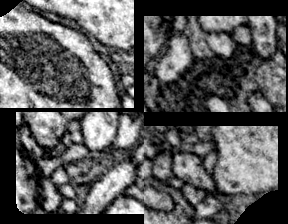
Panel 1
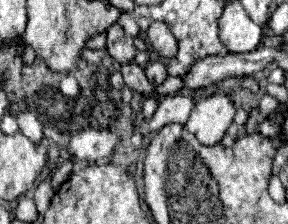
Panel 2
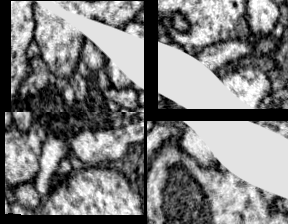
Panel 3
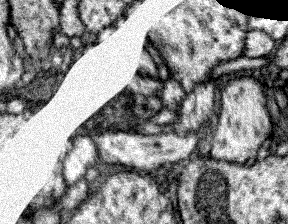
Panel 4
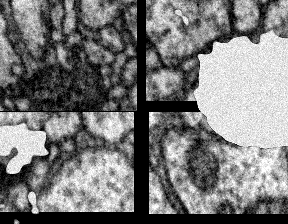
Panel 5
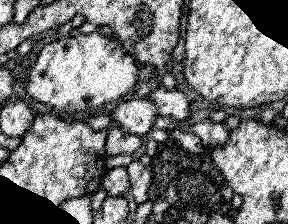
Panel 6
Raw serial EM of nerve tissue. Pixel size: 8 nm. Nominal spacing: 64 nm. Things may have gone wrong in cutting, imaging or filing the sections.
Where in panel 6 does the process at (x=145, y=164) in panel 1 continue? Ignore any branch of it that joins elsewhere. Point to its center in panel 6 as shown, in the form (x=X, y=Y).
(x=119, y=141)

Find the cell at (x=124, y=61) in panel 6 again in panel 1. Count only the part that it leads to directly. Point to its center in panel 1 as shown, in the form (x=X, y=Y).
(x=98, y=127)

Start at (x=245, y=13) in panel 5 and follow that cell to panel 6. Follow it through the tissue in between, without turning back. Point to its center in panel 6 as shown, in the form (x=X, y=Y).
(x=15, y=117)

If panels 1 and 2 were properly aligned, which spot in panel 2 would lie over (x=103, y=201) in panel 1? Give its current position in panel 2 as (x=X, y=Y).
(x=247, y=59)

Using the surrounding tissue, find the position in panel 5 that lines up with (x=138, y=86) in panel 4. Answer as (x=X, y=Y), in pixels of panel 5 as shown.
(x=103, y=59)

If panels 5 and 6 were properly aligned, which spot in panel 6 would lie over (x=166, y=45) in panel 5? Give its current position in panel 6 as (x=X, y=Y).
(x=93, y=144)

